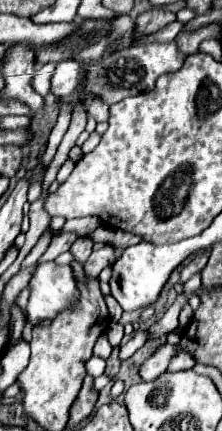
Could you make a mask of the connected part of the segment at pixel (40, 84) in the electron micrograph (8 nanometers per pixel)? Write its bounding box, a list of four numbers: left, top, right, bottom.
[32,63,56,97]

